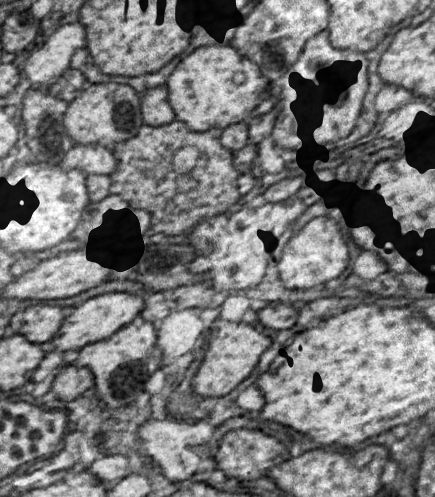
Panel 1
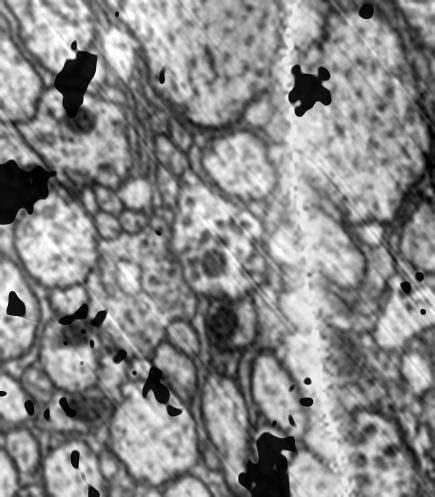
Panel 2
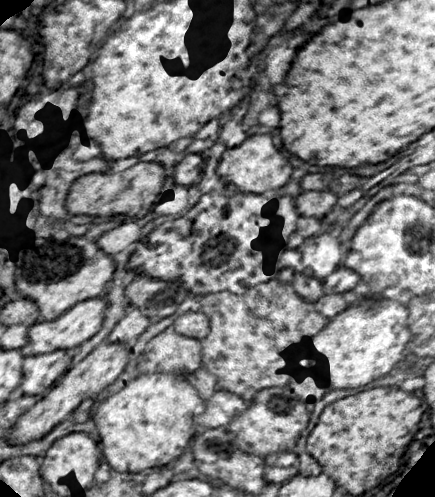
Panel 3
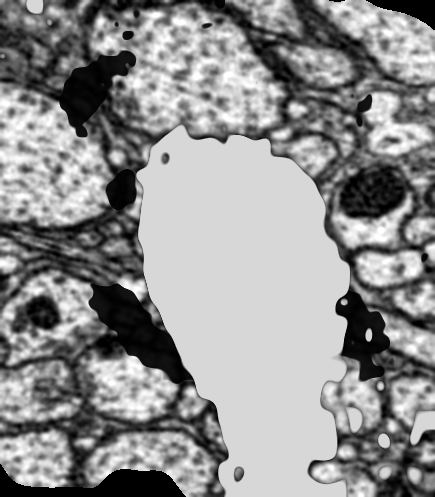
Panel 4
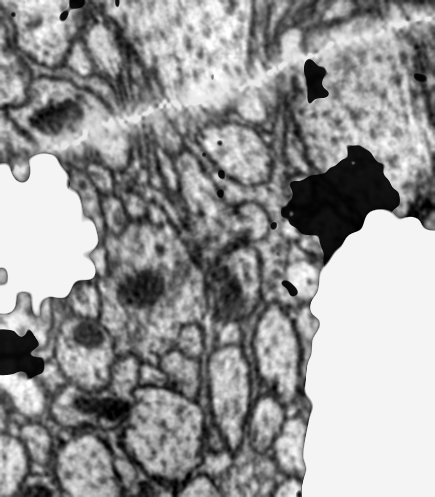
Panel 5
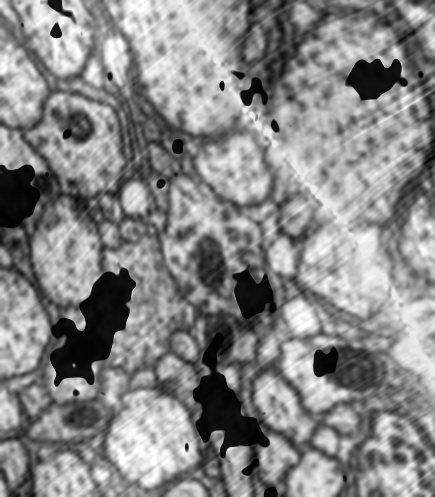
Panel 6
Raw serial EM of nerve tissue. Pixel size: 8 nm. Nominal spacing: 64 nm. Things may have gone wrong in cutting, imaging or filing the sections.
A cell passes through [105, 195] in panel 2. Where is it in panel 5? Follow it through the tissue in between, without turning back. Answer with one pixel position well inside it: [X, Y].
[103, 178]

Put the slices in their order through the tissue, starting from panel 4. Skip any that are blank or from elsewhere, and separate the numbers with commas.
4, 3, 6, 2, 1, 5

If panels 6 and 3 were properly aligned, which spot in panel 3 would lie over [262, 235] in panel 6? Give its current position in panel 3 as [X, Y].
[205, 196]

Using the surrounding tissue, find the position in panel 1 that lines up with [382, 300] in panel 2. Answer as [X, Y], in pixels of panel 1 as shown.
[180, 420]

